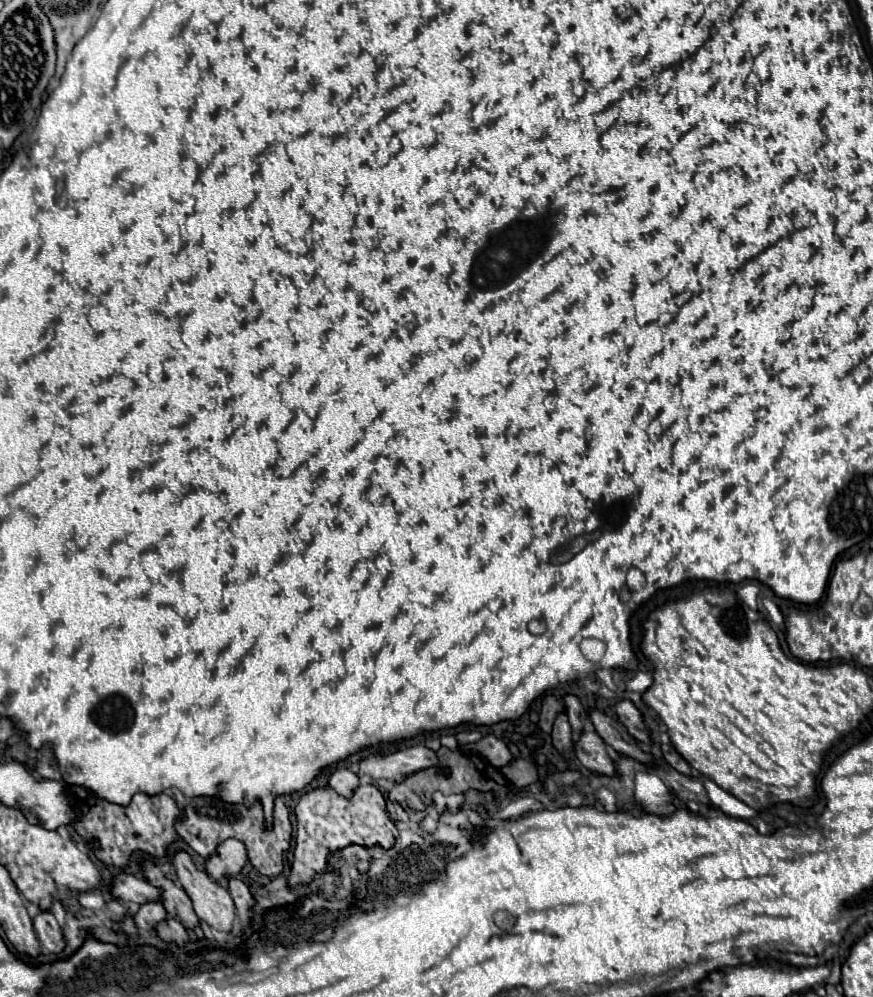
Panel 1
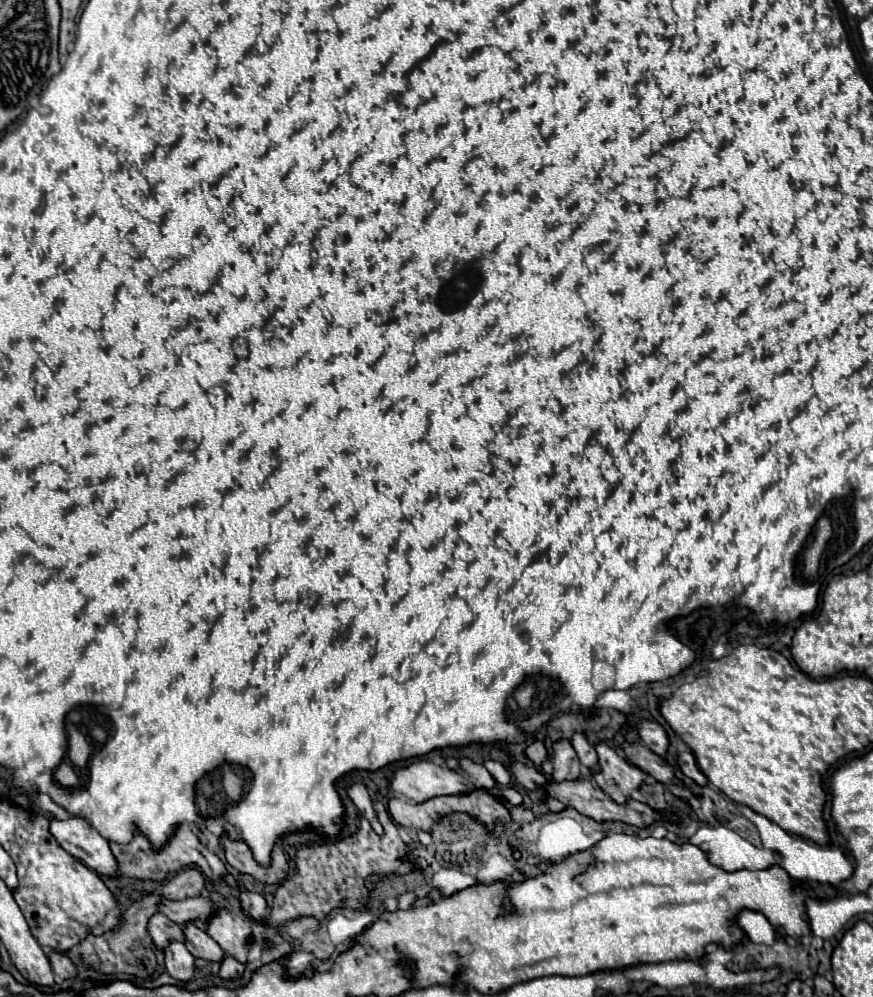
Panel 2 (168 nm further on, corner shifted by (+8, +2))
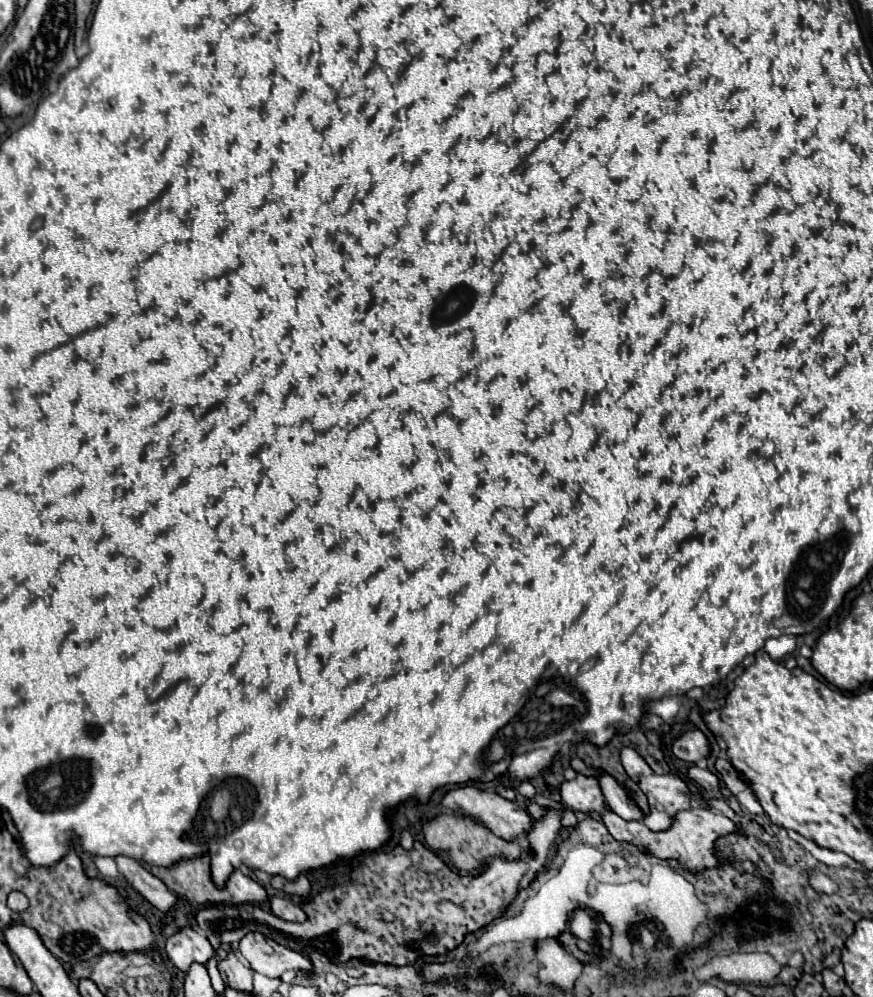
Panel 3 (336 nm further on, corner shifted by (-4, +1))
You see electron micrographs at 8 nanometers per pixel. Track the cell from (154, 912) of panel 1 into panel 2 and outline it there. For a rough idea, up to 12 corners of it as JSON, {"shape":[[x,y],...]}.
{"shape":[[164,913],[148,923],[150,937],[158,949],[172,941],[184,943],[184,933]]}

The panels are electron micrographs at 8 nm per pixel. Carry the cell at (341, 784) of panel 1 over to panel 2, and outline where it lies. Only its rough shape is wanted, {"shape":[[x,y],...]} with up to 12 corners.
{"shape":[[360,783],[348,789],[348,797],[370,821],[376,833],[384,833],[372,799]]}

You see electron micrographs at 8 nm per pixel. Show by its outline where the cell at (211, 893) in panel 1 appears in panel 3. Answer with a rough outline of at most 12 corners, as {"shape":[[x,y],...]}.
{"shape":[[260,932],[238,950],[252,970],[280,978],[286,970],[312,970],[306,956]]}

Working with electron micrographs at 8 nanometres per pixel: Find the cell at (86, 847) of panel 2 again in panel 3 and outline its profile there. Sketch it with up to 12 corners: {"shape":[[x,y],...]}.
{"shape":[[116,856],[128,884],[154,908],[168,912],[176,904],[162,880],[138,860]]}

